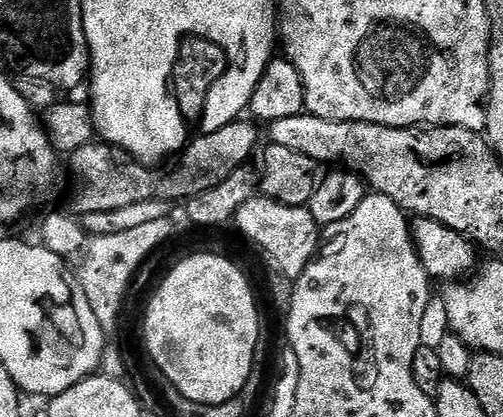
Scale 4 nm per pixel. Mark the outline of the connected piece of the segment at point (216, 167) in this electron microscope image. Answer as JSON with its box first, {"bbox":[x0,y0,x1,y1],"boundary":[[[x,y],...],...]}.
{"bbox":[68,118,259,214],"boundary":[[[239,118],[212,134],[193,137],[182,149],[176,160],[178,165],[171,172],[157,172],[157,167],[143,164],[130,153],[105,142],[91,142],[80,146],[80,150],[69,153],[68,156],[69,175],[71,172],[78,183],[74,204],[82,212],[101,214],[104,211],[136,206],[137,203],[149,200],[180,202],[182,199],[185,201],[189,197],[198,196],[204,190],[212,190],[212,186],[224,182],[228,174],[232,174],[249,161],[246,159],[253,154],[254,147],[255,152],[259,147],[257,127],[259,128],[257,123]]]}

